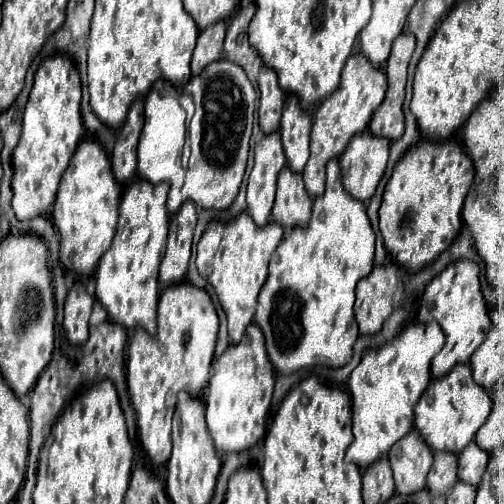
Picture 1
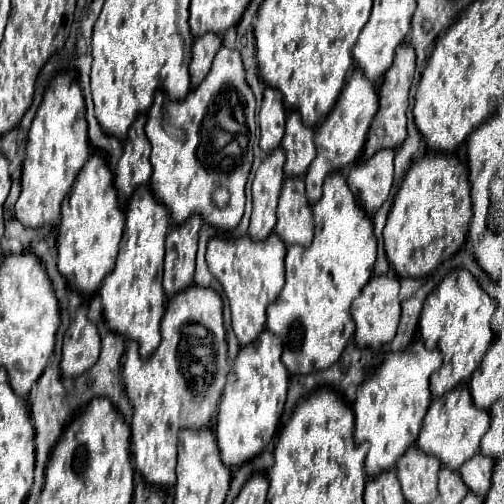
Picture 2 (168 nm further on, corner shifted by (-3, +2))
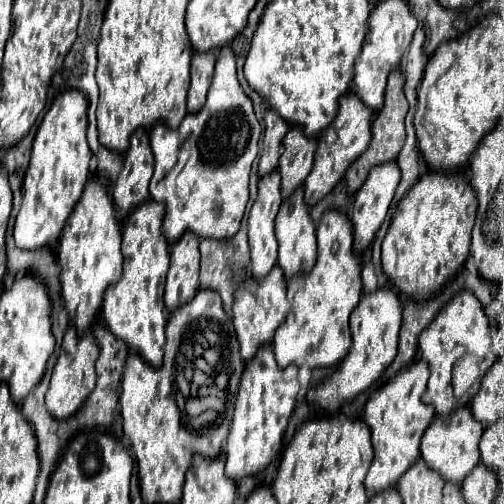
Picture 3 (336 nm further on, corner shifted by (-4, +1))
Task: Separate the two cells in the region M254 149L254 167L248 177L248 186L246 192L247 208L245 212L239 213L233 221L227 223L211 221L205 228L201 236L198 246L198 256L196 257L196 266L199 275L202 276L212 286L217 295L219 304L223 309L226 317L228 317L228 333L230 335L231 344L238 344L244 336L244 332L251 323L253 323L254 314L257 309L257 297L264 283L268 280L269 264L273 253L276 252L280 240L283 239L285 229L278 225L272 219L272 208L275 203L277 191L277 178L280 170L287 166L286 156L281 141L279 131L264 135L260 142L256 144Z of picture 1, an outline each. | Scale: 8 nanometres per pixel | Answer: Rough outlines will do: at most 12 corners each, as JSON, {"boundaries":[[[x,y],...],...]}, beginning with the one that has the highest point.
{"boundaries":[[[279,131],[255,148],[245,212],[272,219],[278,174],[287,162]],[[248,212],[208,223],[199,275],[228,317],[231,344],[253,323],[285,229]]]}

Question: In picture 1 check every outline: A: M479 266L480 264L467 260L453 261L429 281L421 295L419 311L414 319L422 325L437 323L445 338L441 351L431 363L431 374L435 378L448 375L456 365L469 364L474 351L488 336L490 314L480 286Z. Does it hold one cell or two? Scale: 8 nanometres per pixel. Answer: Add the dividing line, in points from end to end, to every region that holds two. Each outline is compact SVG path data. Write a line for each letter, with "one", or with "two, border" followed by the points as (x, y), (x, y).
A: one

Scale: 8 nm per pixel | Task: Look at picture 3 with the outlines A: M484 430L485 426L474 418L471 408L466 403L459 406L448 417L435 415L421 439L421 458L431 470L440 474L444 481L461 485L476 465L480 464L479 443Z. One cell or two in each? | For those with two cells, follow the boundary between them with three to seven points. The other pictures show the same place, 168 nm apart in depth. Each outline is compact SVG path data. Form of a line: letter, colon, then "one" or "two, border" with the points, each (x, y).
A: one

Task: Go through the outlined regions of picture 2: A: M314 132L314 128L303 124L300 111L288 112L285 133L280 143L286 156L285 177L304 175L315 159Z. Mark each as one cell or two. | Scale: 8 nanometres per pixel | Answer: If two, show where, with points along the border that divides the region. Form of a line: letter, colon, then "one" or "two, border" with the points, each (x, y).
A: one

